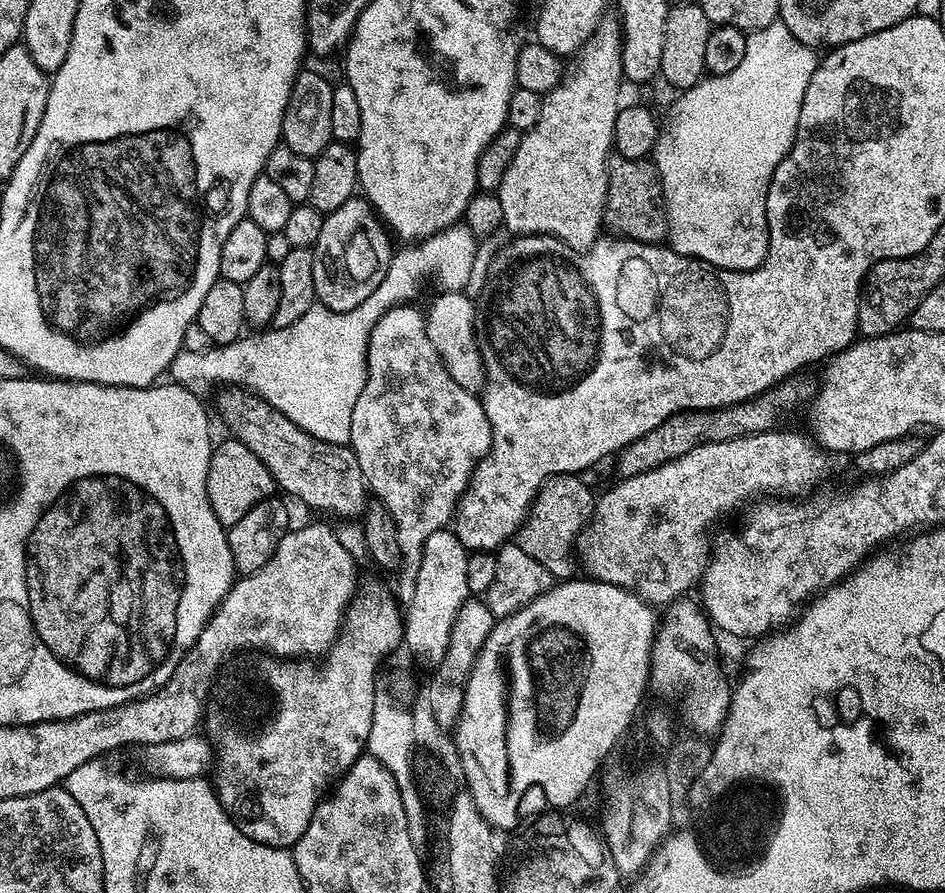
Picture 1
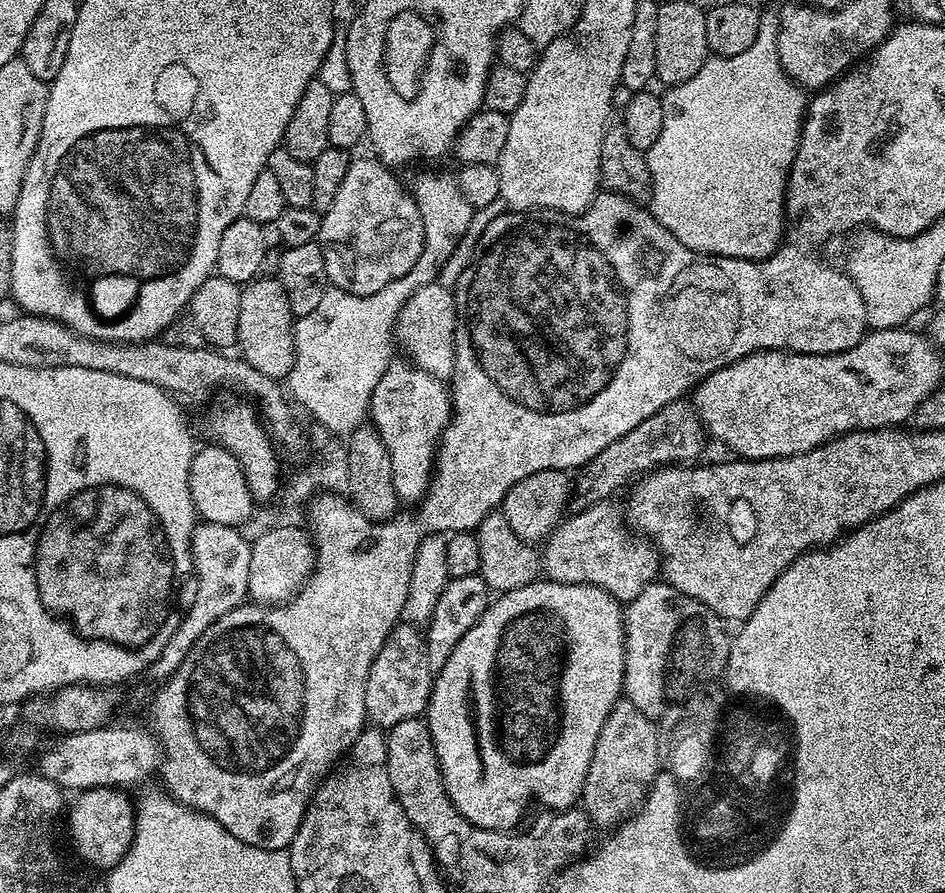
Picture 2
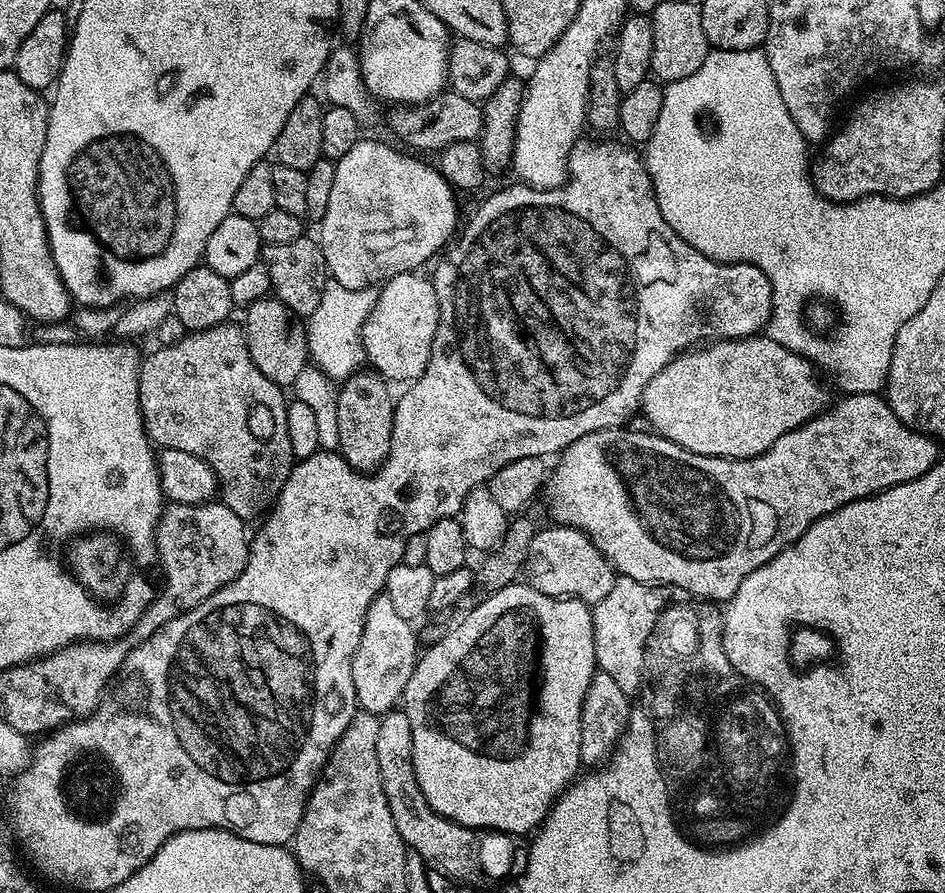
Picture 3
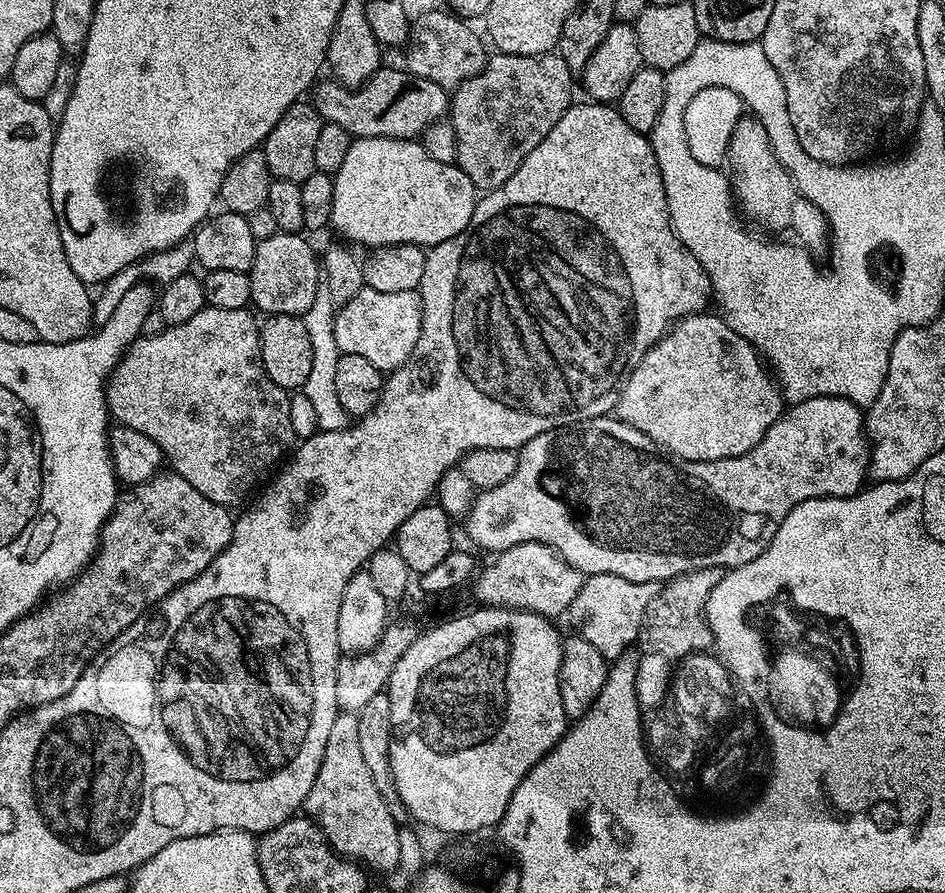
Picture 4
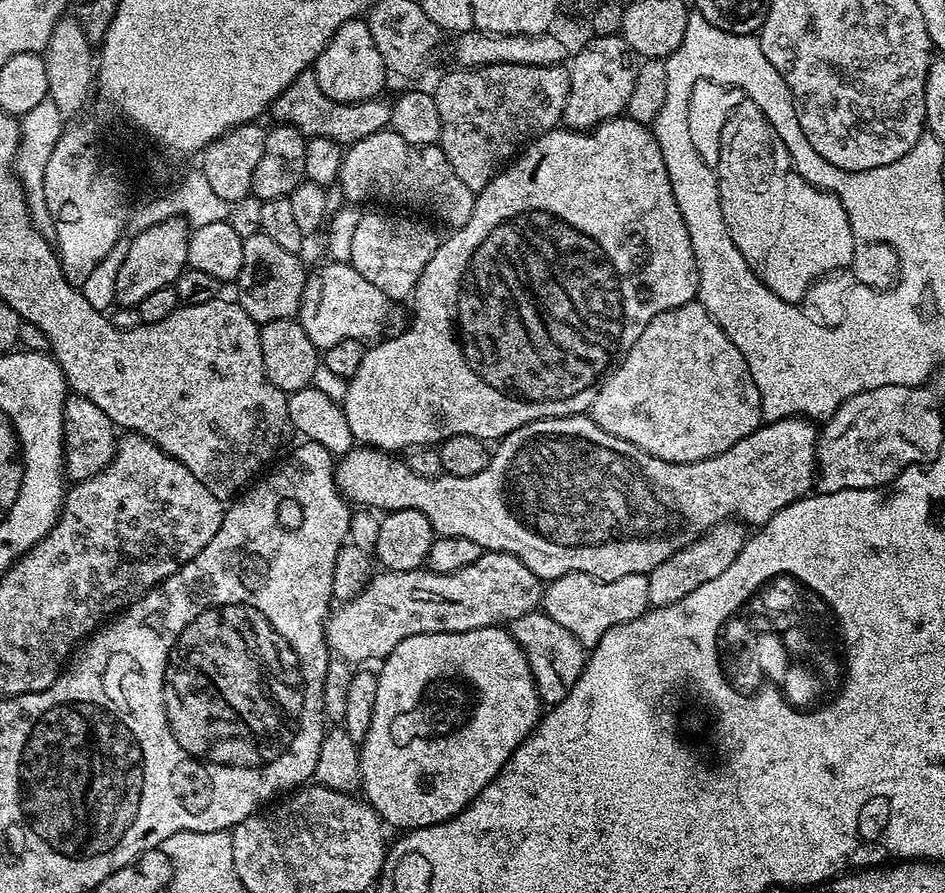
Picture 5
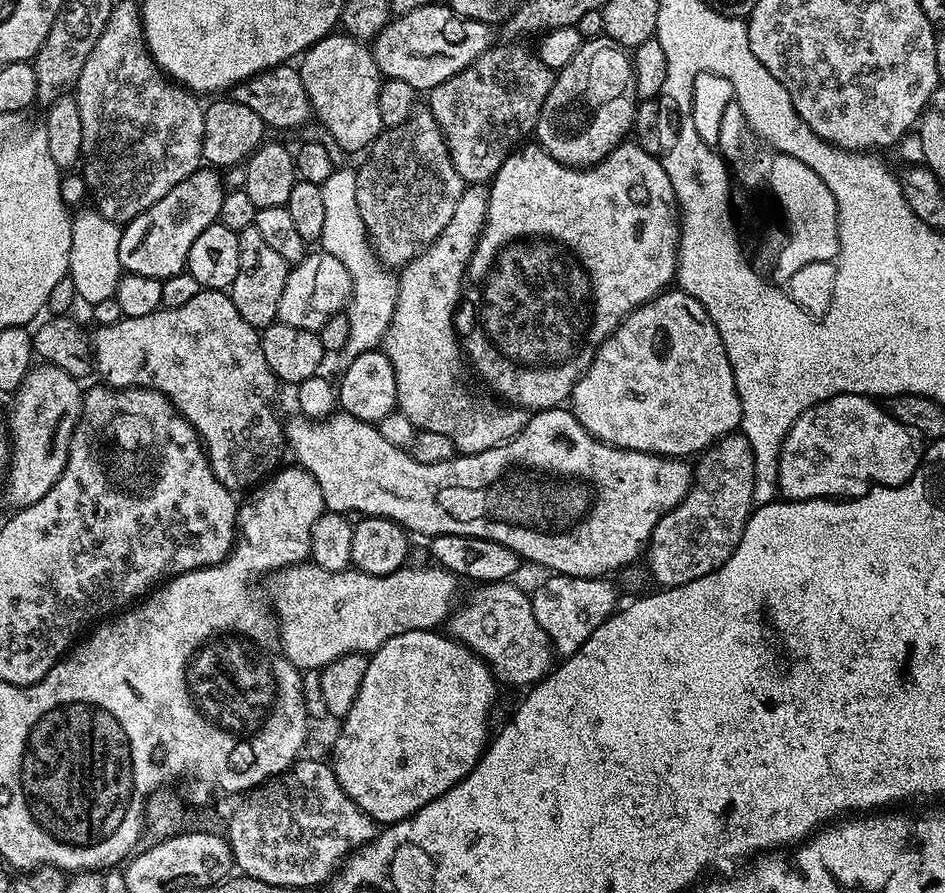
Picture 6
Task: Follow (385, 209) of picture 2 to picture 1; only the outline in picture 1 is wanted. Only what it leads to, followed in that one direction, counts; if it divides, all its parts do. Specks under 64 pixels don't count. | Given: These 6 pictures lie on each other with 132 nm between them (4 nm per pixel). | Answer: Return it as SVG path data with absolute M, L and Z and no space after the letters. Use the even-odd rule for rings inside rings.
M363 198L342 202L338 210L327 213L322 234L314 249L314 290L319 303L335 312L354 310L374 294L378 282L386 278L386 270L394 255L393 239L372 205Z

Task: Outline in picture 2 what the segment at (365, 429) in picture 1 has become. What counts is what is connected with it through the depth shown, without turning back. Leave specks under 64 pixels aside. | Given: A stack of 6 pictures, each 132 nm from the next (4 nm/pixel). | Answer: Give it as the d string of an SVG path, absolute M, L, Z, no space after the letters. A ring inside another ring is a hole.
M393 359L372 391L370 424L382 438L386 454L390 454L397 501L415 505L428 493L438 441L452 417L452 398L445 381L435 380L407 359Z

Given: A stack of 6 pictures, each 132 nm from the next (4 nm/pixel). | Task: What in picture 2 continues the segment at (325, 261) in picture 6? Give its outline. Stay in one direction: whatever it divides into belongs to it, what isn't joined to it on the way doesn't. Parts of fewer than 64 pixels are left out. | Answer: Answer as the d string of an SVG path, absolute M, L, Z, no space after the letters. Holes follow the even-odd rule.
M433 282L414 290L410 298L400 307L400 316L396 319L394 329L395 339L404 347L403 355L416 367L426 370L435 380L447 381L452 375L452 331L456 329L456 298L451 291L448 292L440 285Z

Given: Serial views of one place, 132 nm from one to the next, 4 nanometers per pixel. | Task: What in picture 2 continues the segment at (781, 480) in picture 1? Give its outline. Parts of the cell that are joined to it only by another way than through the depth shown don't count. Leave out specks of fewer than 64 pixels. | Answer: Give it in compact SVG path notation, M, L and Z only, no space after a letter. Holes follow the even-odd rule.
M612 502L592 504L581 512L561 519L542 544L542 572L559 584L589 584L606 590L616 600L638 598L647 584L661 575L662 557L643 536L636 535Z

